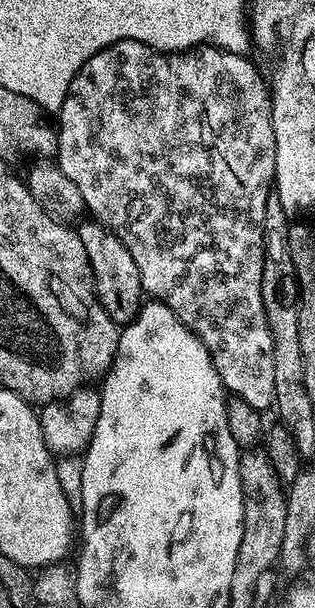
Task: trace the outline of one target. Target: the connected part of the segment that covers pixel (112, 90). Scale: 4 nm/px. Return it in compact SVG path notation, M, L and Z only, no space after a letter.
M131 38L114 42L112 45L104 47L100 52L89 55L86 61L79 65L78 74L71 80L64 104L56 115L56 121L58 121L58 130L56 126L56 142L58 138L58 158L56 157L56 164L64 172L64 176L68 176L68 180L72 180L72 184L76 184L76 188L80 188L80 194L84 196L86 210L89 213L94 213L91 215L101 222L106 229L112 231L128 248L128 252L132 252L132 260L136 260L136 268L140 268L140 280L142 281L143 291L153 301L164 303L202 341L204 348L208 348L208 352L212 356L212 364L216 368L216 372L227 391L231 395L245 400L246 403L252 404L252 408L256 408L260 412L266 412L266 409L271 409L274 406L274 361L272 360L272 332L268 328L268 316L264 316L264 296L262 295L262 269L266 263L262 244L262 225L266 219L266 205L268 204L268 196L272 192L274 169L276 168L276 136L272 128L271 87L268 85L267 79L266 82L262 79L261 72L249 62L250 60L249 57L241 54L230 54L226 50L218 49L216 46L196 46L192 50L163 52L153 50L152 47L144 45L143 42L137 42Z

